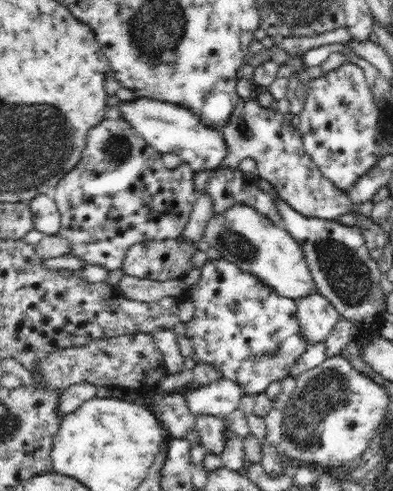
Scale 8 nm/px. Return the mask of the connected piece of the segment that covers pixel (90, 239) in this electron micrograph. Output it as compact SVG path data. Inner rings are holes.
M105 119L89 130L80 164L73 167L52 191L61 215L59 236L71 245L71 255L87 261L87 265L99 265L109 271L123 269L125 254L133 244L177 238L183 232L199 196L194 188L193 174L184 163L173 170L165 167L161 153L147 145L125 119Z

